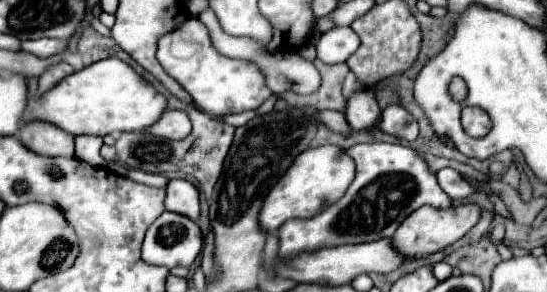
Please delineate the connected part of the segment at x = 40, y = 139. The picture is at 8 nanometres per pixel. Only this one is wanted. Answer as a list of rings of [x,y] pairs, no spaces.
[[[29,122],[23,124],[17,132],[19,140],[31,148],[37,154],[43,156],[67,156],[71,158],[75,154],[73,148],[73,136],[69,136],[65,130],[55,128],[55,124],[45,124],[45,122]]]

